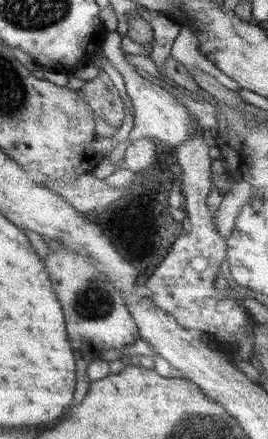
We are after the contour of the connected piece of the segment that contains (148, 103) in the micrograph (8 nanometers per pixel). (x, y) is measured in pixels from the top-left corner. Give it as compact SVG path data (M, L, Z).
M117 30L108 31L101 49L105 57L122 76L124 85L126 86L126 94L134 107L134 128L130 132L130 136L128 136L128 142L141 139L156 139L158 143L179 147L186 140L194 138L194 136L202 136L202 140L204 140L203 131L196 131L191 126L189 111L181 103L178 103L174 99L174 96L160 86L152 84L150 80L146 80L146 78L142 78L142 76L137 74L134 66L131 66L124 57L125 53L121 49L121 41L122 38Z

